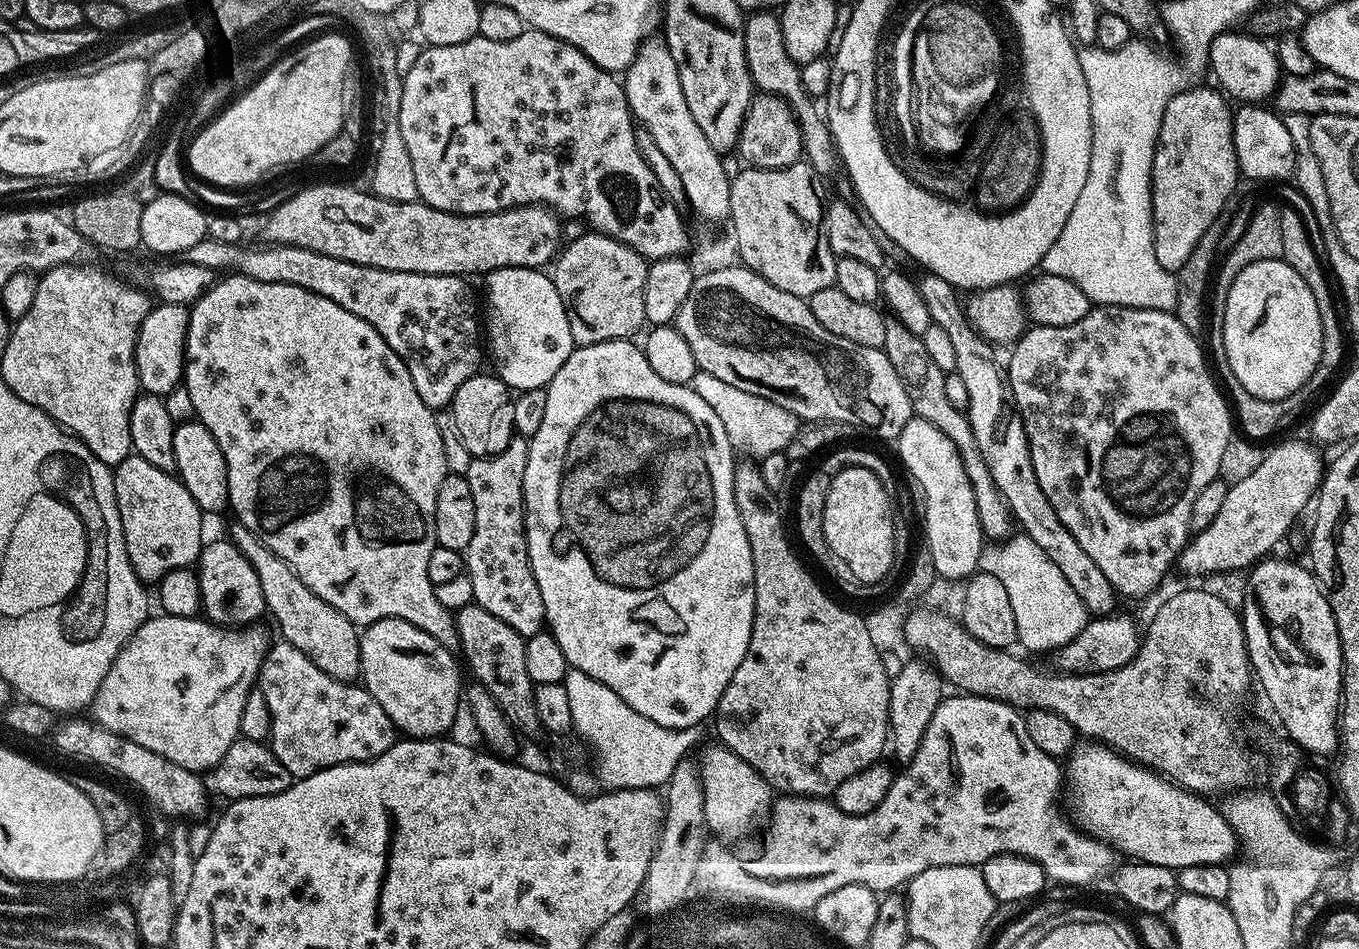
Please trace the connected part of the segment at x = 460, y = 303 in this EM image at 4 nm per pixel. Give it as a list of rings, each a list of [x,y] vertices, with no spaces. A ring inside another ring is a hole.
[[[266,246],[264,248],[262,252],[252,252],[249,254],[248,268],[246,268],[247,276],[263,284],[293,284],[294,286],[302,286],[322,298],[330,298],[330,302],[338,302],[338,306],[342,306],[342,310],[350,310],[350,314],[370,322],[370,326],[374,326],[374,330],[378,330],[378,334],[382,334],[384,341],[403,358],[404,364],[410,370],[410,378],[414,382],[414,390],[418,390],[418,398],[422,398],[422,402],[426,402],[428,408],[433,410],[441,410],[440,408],[447,409],[451,405],[458,388],[467,379],[481,371],[480,344],[482,348],[482,320],[481,317],[480,320],[476,317],[476,300],[472,297],[471,290],[468,289],[467,283],[469,281],[465,277],[428,276],[425,272],[395,272],[386,268],[371,268],[365,264],[355,264],[354,262],[346,262],[338,258],[330,258],[326,254],[318,254],[314,250],[302,250],[301,248],[286,248],[283,246]]]

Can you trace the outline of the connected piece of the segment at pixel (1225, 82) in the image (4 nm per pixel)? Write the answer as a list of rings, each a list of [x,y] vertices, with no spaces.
[[[1225,30],[1216,36],[1209,48],[1210,72],[1216,75],[1215,83],[1233,101],[1236,102],[1264,102],[1267,98],[1275,97],[1280,87],[1282,69],[1280,58],[1275,47],[1267,44],[1264,38],[1255,34],[1239,36],[1235,30]]]

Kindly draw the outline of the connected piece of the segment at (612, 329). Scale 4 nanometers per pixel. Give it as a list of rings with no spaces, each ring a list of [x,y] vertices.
[[[599,234],[587,235],[578,237],[568,249],[565,247],[555,261],[555,264],[557,263],[556,272],[554,271],[556,289],[562,298],[562,306],[566,306],[566,318],[570,322],[572,343],[583,346],[635,337],[635,332],[646,324],[642,294],[646,286],[649,261],[617,240],[607,239]]]

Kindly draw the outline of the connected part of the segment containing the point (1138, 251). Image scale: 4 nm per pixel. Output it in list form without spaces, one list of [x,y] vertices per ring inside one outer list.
[[[1099,46],[1089,47],[1080,52],[1080,65],[1082,74],[1086,74],[1086,82],[1090,90],[1090,114],[1092,115],[1092,149],[1090,150],[1090,174],[1086,174],[1086,186],[1082,186],[1082,194],[1078,194],[1078,202],[1074,202],[1074,210],[1070,210],[1070,218],[1066,218],[1066,226],[1062,226],[1062,234],[1046,250],[1044,272],[1055,276],[1066,278],[1086,294],[1086,298],[1096,306],[1108,305],[1122,308],[1153,308],[1163,312],[1172,312],[1176,306],[1176,277],[1173,273],[1166,271],[1155,254],[1154,234],[1152,233],[1152,163],[1156,157],[1156,146],[1160,142],[1160,127],[1162,118],[1166,114],[1166,106],[1180,92],[1180,72],[1172,68],[1172,64],[1156,64],[1156,60],[1148,56],[1148,52],[1132,52],[1132,48],[1101,48]]]

